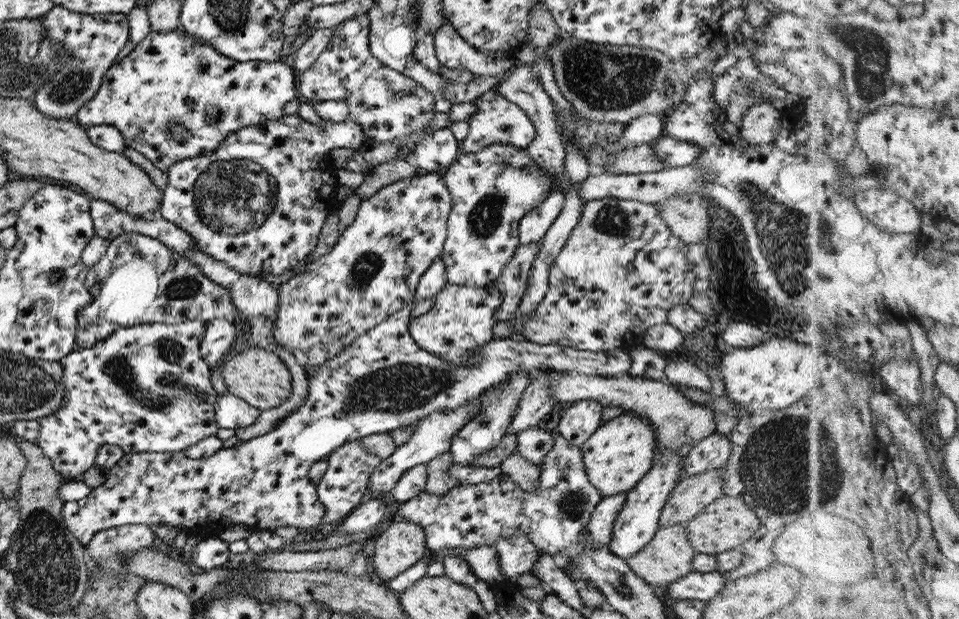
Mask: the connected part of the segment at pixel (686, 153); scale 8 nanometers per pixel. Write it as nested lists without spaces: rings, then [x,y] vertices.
[[[664,134],[651,144],[654,153],[666,164],[666,168],[682,167],[691,164],[700,156],[702,148]]]

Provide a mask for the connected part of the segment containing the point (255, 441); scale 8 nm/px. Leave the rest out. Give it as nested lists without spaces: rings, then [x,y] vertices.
[[[406,304],[358,336],[333,358],[319,366],[310,366],[306,376],[308,389],[305,402],[275,423],[273,430],[199,459],[185,456],[182,451],[122,454],[112,468],[104,471],[105,478],[101,486],[91,489],[86,498],[62,504],[60,513],[67,532],[85,548],[95,532],[126,524],[162,523],[184,530],[205,528],[205,532],[215,530],[217,526],[225,528],[232,524],[242,524],[257,531],[285,525],[295,528],[319,527],[325,509],[318,499],[316,483],[307,478],[307,471],[314,463],[327,459],[330,453],[344,443],[417,425],[423,417],[443,409],[457,409],[465,404],[467,398],[473,398],[491,385],[505,380],[510,372],[517,369],[547,369],[561,373],[575,371],[587,376],[619,377],[627,374],[635,359],[636,347],[618,347],[594,353],[558,344],[540,345],[529,340],[513,341],[506,338],[483,343],[472,354],[467,365],[448,363],[413,342],[408,333],[412,307],[413,304]]]

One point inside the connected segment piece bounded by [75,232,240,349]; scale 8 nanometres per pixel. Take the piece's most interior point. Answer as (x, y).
(137, 280)

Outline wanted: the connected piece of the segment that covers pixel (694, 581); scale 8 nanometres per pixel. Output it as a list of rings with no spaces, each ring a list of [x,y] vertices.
[[[717,570],[708,573],[691,571],[689,574],[666,585],[665,592],[673,601],[701,600],[706,601],[714,597],[727,582],[724,575]]]

